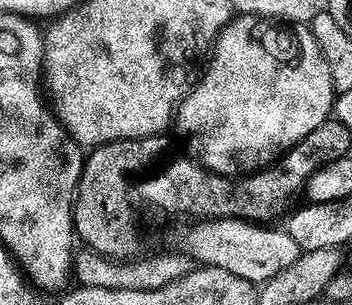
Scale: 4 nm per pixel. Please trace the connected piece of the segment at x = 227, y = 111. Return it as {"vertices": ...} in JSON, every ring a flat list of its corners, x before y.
{"vertices":[[236,16,219,32,219,38,215,40,215,48,209,58,209,64,202,74,201,80,194,89,184,98,177,110,177,129,191,140,190,152,194,160,209,170,210,173,220,173,222,177,232,179,240,175,250,175,258,170,266,169,276,159,283,156,288,149,293,148,313,127,321,127,321,123,332,116,335,108,336,91,333,87,333,79,329,75,329,63,325,63,325,55,321,47,317,47,317,39,313,39,310,28,303,23,287,24,265,17]]}

